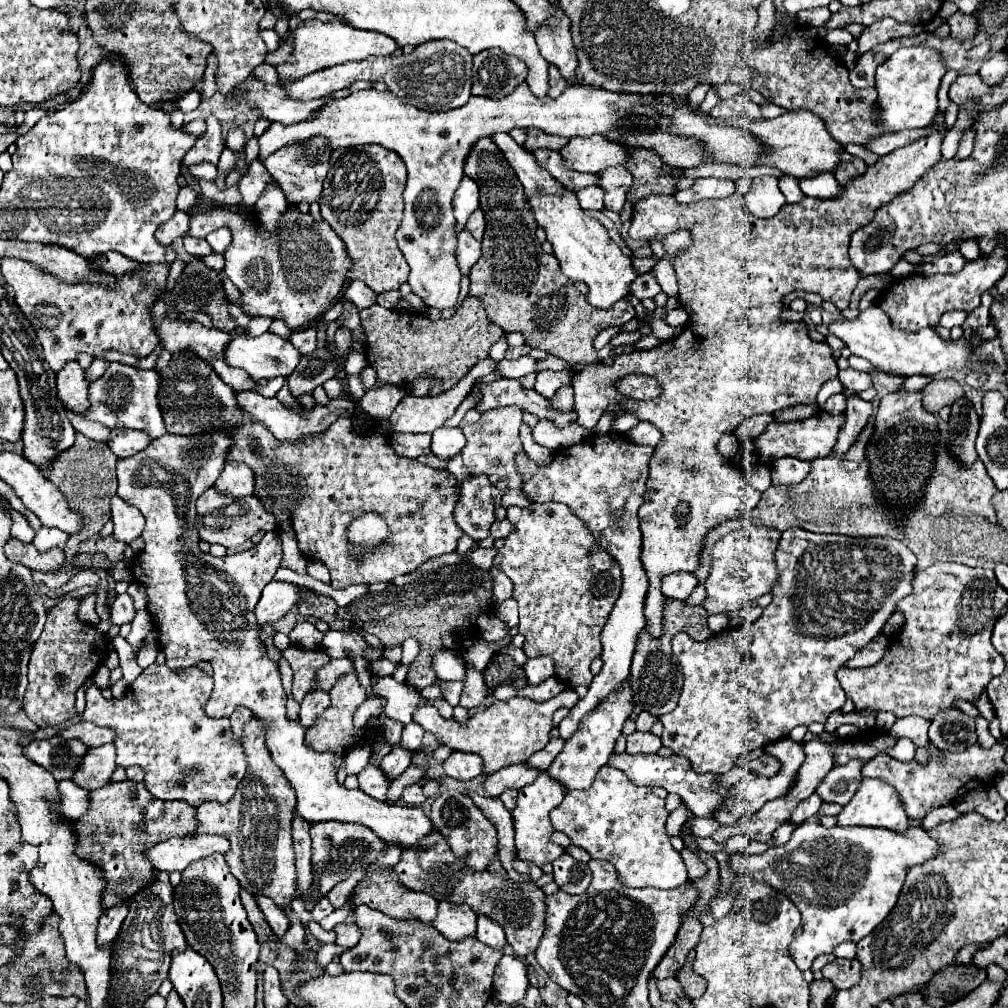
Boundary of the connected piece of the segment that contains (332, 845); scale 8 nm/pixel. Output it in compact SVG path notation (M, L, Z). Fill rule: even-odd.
M314 822L310 828L312 836L312 870L316 874L316 886L312 884L306 892L300 894L300 900L306 900L306 910L310 912L318 898L326 896L338 882L346 880L352 870L356 868L368 868L382 852L384 842L366 826L362 824L346 824L346 822ZM318 888L318 898L312 894L312 890Z

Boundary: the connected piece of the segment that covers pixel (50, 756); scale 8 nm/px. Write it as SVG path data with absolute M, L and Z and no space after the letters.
M54 736L50 740L34 740L24 748L24 756L50 770L56 780L70 780L84 752L86 746L82 742L62 740L60 736Z

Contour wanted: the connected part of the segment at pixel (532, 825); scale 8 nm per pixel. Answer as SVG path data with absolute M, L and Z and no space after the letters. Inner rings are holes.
M540 772L532 784L524 786L518 792L518 804L512 812L512 816L514 816L516 848L518 848L520 860L534 860L538 866L542 866L546 862L554 862L558 856L562 856L566 852L564 846L558 846L550 840L552 832L554 832L554 826L550 824L550 810L560 806L560 802L564 800L566 794L568 794L568 790L564 790L564 786L560 786L560 782L552 780L548 772Z

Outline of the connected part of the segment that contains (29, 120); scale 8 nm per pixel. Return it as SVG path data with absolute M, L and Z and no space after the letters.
M31 109L25 113L25 119L23 123L18 127L17 134L22 135L28 132L34 124L40 120L40 118L46 115L46 111L44 109Z

